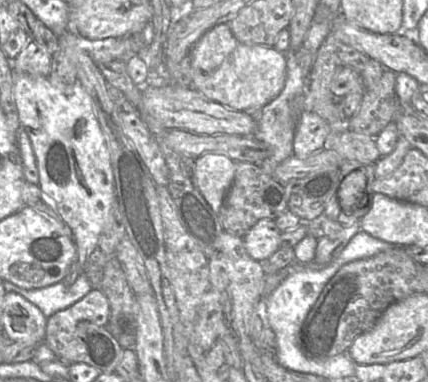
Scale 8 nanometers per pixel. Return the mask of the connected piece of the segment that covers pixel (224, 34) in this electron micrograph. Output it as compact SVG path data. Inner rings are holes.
M219 24L207 31L193 49L191 87L225 107L254 115L282 92L286 64L286 53L270 46L243 44L235 39L228 24Z

